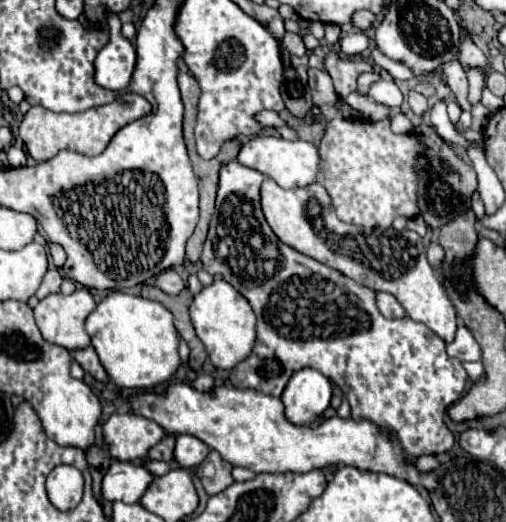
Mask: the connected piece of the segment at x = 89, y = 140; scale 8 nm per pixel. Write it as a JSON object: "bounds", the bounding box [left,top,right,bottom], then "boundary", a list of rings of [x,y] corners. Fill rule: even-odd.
{"bounds":[19,92,151,162],"boundary":[[[133,92],[117,96],[117,100],[113,100],[111,104],[89,108],[89,110],[77,112],[77,114],[57,114],[57,112],[45,110],[41,106],[33,106],[25,114],[25,118],[19,126],[19,138],[25,142],[25,148],[29,142],[29,154],[37,162],[51,160],[59,150],[65,150],[65,148],[75,150],[85,156],[97,156],[107,148],[109,140],[117,134],[117,130],[143,118],[149,112],[151,112],[151,104],[143,96],[133,94]]]}

